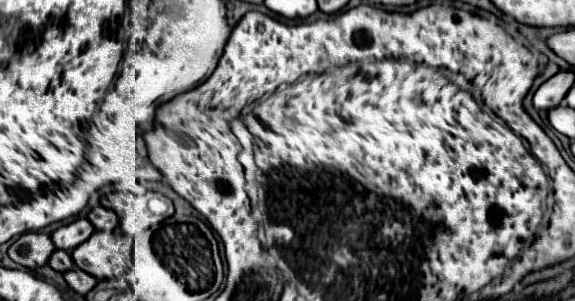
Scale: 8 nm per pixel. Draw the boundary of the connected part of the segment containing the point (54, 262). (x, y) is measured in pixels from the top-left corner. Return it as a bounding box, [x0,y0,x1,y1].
[48,250,74,272]

